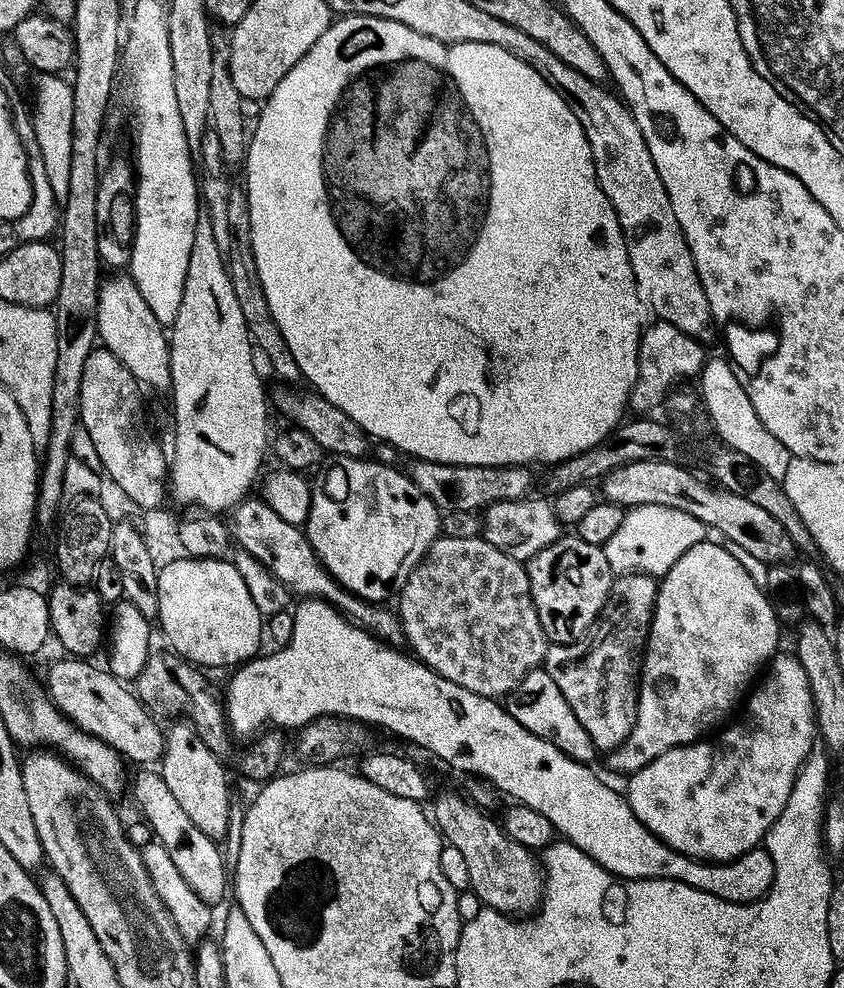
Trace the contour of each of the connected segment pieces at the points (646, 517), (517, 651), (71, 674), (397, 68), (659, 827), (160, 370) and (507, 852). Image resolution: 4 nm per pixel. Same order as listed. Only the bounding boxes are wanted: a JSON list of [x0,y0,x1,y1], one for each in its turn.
[[602,506,705,578],[398,535,550,697],[44,658,164,766],[246,14,642,468],[626,654,818,862],[96,274,172,393],[434,792,544,914]]

